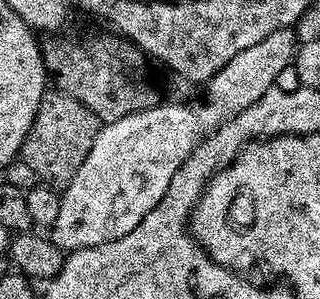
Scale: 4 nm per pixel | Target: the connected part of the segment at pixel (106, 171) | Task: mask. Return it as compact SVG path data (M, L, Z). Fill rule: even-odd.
M279 29L274 31L274 35L266 35L266 39L262 39L262 43L258 43L254 47L246 47L246 51L236 55L230 63L226 63L226 67L222 67L222 71L218 71L206 82L208 94L204 97L201 105L160 105L155 104L153 107L140 110L139 113L131 113L117 121L109 121L101 128L100 134L94 139L94 147L90 147L90 155L86 155L86 159L82 163L82 167L78 167L78 171L74 175L74 179L60 193L60 206L58 207L58 219L54 219L50 230L50 240L53 245L59 247L62 251L71 251L73 249L85 249L86 247L98 247L102 243L110 243L114 239L122 239L122 235L126 235L130 231L134 231L134 227L138 227L138 223L142 223L142 219L147 213L154 208L162 199L162 195L166 195L166 187L170 187L170 179L174 179L174 171L178 171L178 167L182 167L182 163L193 151L196 146L204 140L205 137L216 132L225 121L229 121L231 117L236 117L245 109L254 104L258 99L262 99L262 95L266 95L268 89L273 88L277 84L276 81L284 73L284 68L293 64L298 48L295 32L292 29Z

